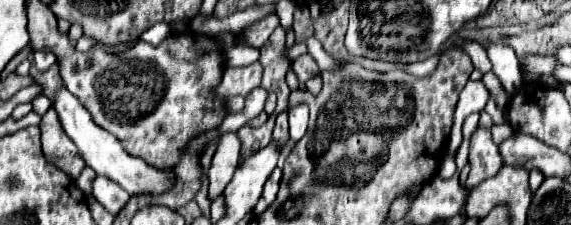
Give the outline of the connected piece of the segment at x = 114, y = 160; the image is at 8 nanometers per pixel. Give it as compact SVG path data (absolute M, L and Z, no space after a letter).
M65 87L59 93L55 93L53 107L57 109L57 115L61 119L65 133L71 137L71 141L77 145L81 157L85 159L85 163L89 167L93 167L97 175L109 177L111 181L119 183L131 195L135 195L135 193L163 193L173 187L173 181L175 181L173 173L155 169L149 163L145 163L141 157L133 157L133 155L125 153L125 149L121 147L121 141L117 141L117 137L107 133L105 129L97 127L89 115L89 111L85 111L83 105L77 101L77 97L73 97Z

